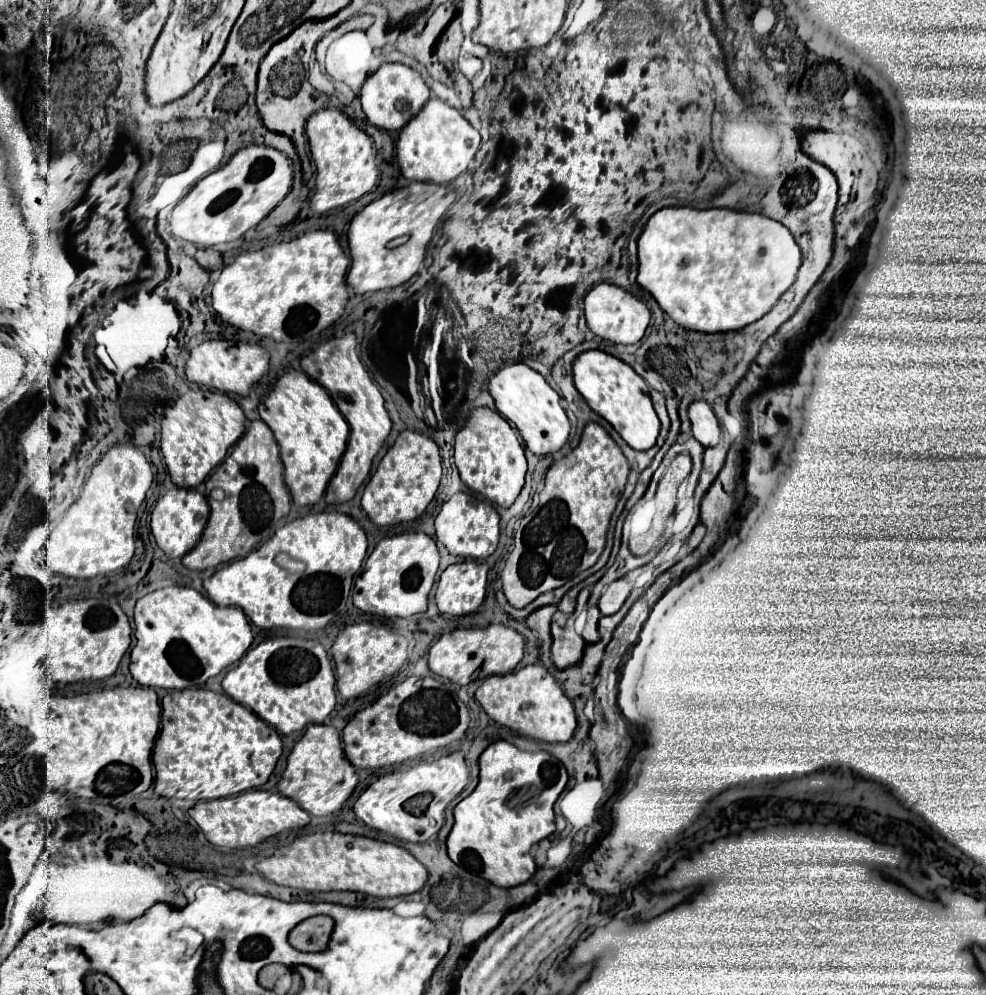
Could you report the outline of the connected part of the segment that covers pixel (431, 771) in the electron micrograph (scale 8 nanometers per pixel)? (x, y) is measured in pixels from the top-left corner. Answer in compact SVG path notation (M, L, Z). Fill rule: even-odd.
M460 751L432 763L396 769L374 781L354 803L356 815L374 829L386 831L402 841L428 841L444 825L444 809L468 785L468 767Z

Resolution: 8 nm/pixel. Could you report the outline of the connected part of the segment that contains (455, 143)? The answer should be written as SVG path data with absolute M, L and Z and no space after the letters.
M428 99L420 113L400 129L396 141L396 161L408 181L446 185L466 171L478 151L480 141L480 131L474 129L458 109L440 99Z

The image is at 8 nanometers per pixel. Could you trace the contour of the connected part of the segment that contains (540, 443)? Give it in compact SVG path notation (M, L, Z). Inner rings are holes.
M510 363L502 367L490 379L490 395L494 397L496 409L510 423L516 425L526 447L534 455L550 455L566 443L570 435L570 421L560 405L560 395L548 385L548 381L538 371L534 371L526 363Z

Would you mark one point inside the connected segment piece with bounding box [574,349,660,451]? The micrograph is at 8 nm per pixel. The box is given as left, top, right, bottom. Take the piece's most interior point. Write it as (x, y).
(615, 391)

